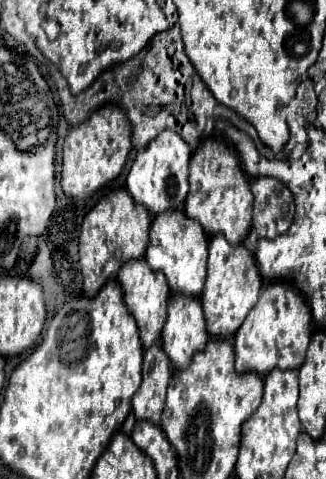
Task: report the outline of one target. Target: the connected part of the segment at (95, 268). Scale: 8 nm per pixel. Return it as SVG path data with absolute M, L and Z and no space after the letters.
M118 191L108 199L102 199L82 221L80 233L80 271L84 279L84 295L94 297L106 281L116 279L120 267L126 261L142 259L148 247L148 231L152 217L148 211L134 203L128 191Z

